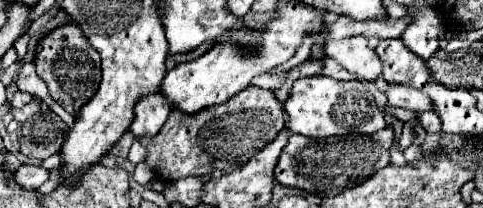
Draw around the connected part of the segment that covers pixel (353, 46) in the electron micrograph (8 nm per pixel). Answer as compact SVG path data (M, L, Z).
M363 36L349 40L331 40L325 44L325 54L335 58L347 72L361 80L375 82L381 76L381 60L377 60L375 50L367 46Z

